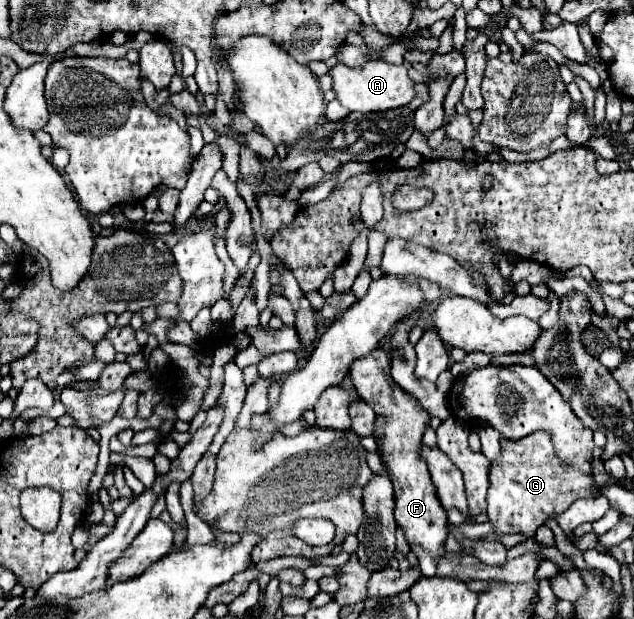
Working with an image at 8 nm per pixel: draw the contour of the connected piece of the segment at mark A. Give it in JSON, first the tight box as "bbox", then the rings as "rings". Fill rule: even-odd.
{"bbox":[329,61,415,111],"rings":[[[367,61],[359,67],[349,67],[345,63],[337,63],[329,69],[329,75],[333,77],[333,91],[337,95],[337,101],[349,111],[387,111],[403,107],[415,97],[413,81],[409,79],[405,65],[393,65],[387,61]]]}

